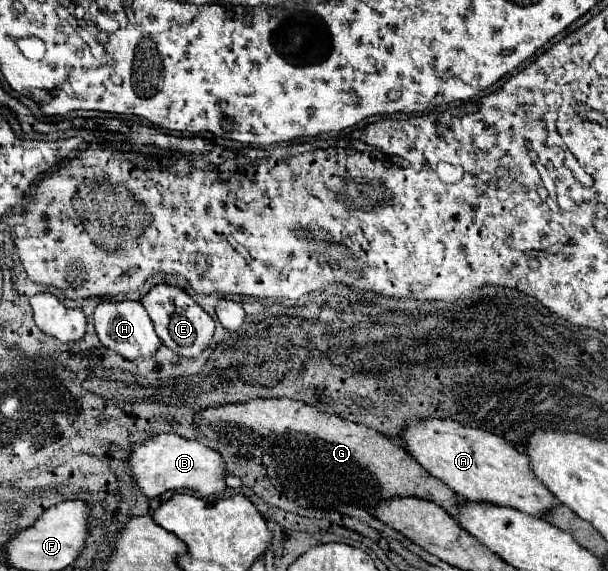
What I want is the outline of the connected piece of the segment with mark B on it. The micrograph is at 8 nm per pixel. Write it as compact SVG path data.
M160 433L146 443L136 445L130 455L130 467L136 485L146 497L156 497L170 489L192 489L202 497L222 495L228 487L226 477L230 473L226 459L216 449L210 449L202 441L190 441L174 433Z

